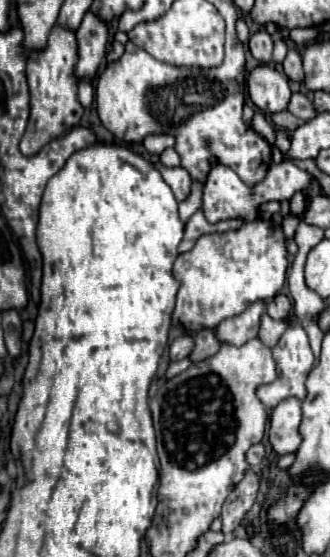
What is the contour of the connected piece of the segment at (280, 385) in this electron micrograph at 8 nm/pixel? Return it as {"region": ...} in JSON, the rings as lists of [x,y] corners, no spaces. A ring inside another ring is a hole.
{"region":[[[290,325],[284,335],[280,337],[280,341],[276,343],[276,347],[272,347],[272,353],[278,361],[278,377],[274,383],[270,385],[262,385],[258,389],[258,399],[268,407],[268,409],[274,409],[280,401],[284,399],[290,399],[290,397],[296,397],[296,399],[304,399],[306,397],[306,387],[304,387],[304,381],[314,365],[314,353],[310,349],[310,343],[308,343],[308,335],[304,331],[302,325]]]}

